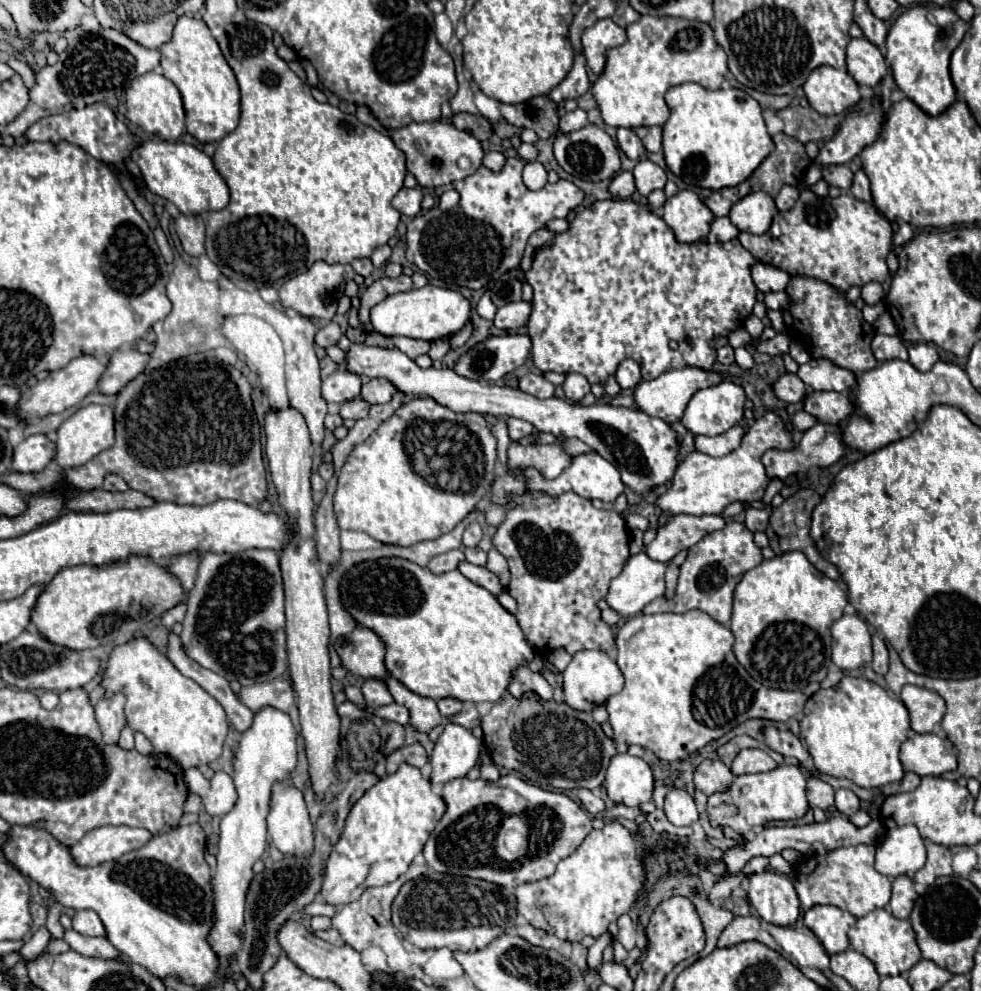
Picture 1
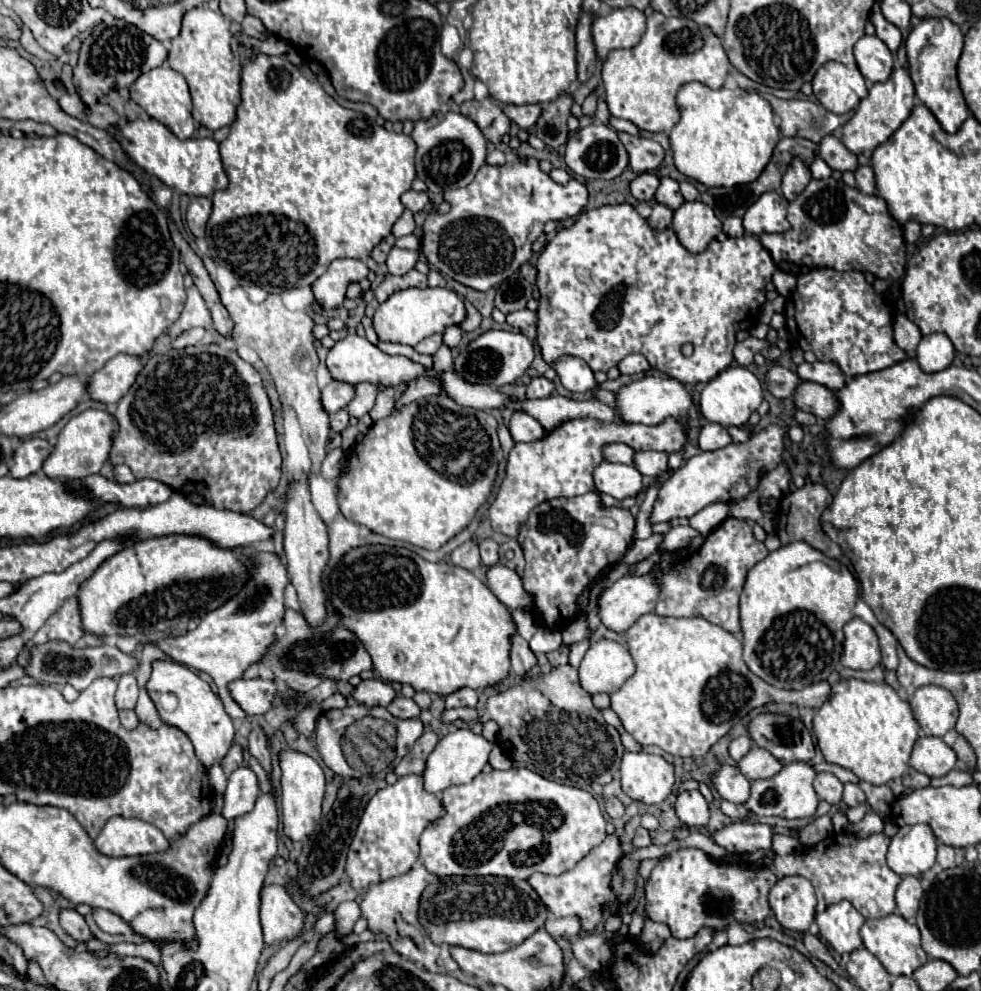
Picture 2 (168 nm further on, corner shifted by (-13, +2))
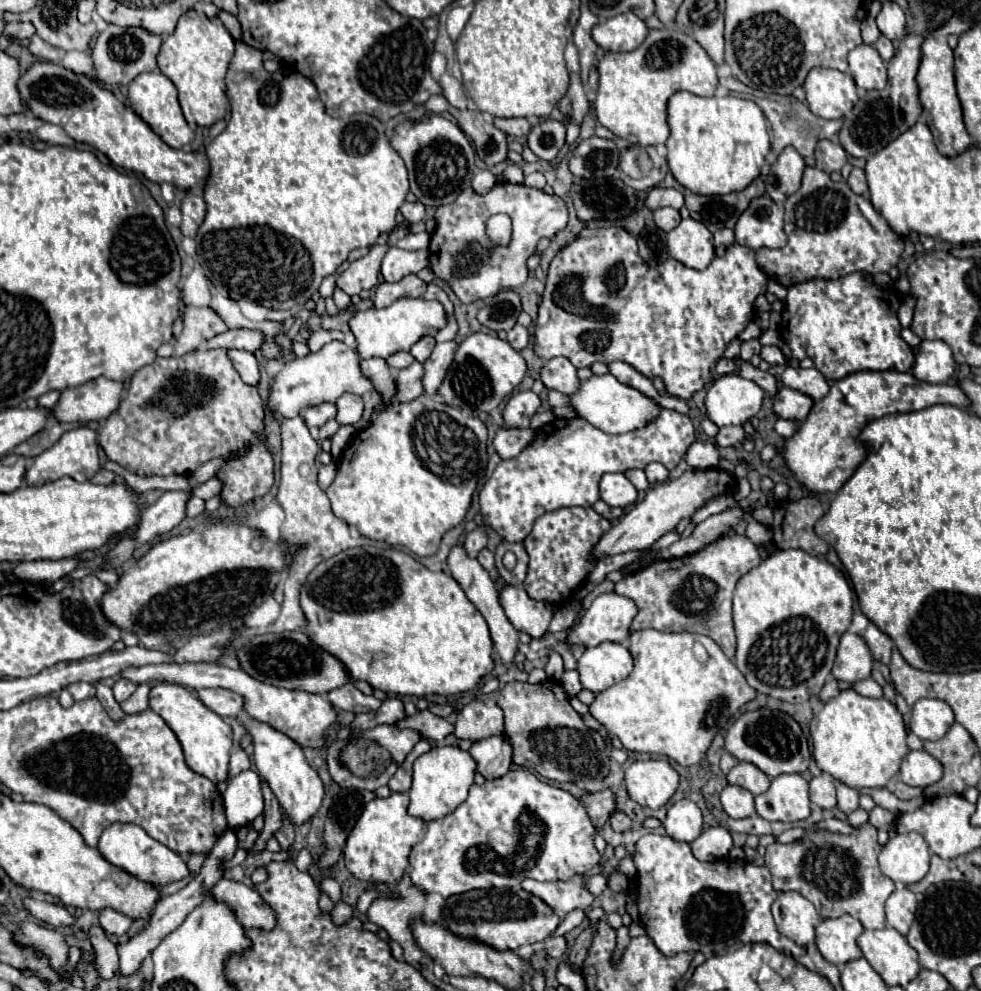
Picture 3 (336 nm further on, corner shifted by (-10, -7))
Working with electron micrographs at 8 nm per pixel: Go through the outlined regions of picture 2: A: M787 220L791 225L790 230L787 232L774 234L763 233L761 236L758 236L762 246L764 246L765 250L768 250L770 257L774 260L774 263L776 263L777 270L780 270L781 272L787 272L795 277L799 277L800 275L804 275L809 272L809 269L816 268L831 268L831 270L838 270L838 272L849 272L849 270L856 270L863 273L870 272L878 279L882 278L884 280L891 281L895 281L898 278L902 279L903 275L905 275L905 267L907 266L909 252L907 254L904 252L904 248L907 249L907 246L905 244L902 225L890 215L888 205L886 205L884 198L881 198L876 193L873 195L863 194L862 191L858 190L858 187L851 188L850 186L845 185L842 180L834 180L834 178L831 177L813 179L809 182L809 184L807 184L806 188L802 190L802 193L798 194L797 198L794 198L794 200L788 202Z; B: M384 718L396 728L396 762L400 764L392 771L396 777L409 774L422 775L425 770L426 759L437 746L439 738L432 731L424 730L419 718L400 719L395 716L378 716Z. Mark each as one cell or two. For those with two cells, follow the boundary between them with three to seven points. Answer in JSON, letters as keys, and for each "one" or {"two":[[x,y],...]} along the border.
{"A":"one","B":{"two":[[424,730],[413,745],[401,760]]}}

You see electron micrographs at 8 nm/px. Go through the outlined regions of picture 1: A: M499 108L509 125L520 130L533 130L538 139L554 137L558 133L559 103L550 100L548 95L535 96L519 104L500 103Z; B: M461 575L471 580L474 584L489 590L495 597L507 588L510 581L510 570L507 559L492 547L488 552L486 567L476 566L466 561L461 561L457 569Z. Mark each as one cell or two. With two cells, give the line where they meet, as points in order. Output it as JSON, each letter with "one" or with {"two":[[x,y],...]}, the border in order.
{"A":"one","B":{"two":[[485,567],[498,579],[503,589]]}}

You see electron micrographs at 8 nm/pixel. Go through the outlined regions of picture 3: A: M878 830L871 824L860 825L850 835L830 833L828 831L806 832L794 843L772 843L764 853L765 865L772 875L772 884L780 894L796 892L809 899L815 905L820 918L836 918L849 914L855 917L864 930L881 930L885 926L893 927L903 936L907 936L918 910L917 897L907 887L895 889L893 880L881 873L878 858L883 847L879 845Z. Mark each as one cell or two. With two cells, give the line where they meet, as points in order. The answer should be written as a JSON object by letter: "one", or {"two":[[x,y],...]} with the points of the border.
{"A":{"two":[[895,889],[888,896],[884,904],[886,925]]}}

